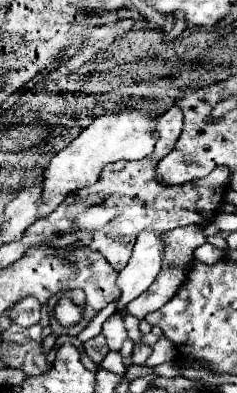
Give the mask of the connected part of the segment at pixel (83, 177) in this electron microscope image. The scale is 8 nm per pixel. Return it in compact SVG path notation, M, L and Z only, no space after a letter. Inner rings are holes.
M126 109L118 115L98 117L88 129L84 129L66 149L56 153L50 165L44 169L42 197L38 203L38 219L50 215L70 193L76 193L84 187L90 187L98 181L104 165L114 161L138 161L152 153L154 149L154 127L156 119L148 117L138 109Z

